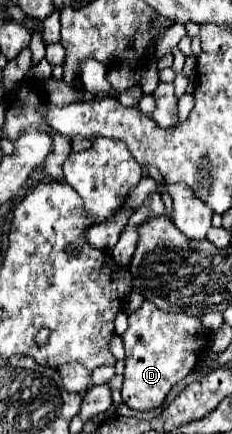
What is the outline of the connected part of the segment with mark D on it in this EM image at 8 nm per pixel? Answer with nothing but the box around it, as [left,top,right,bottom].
[122,300,208,410]

